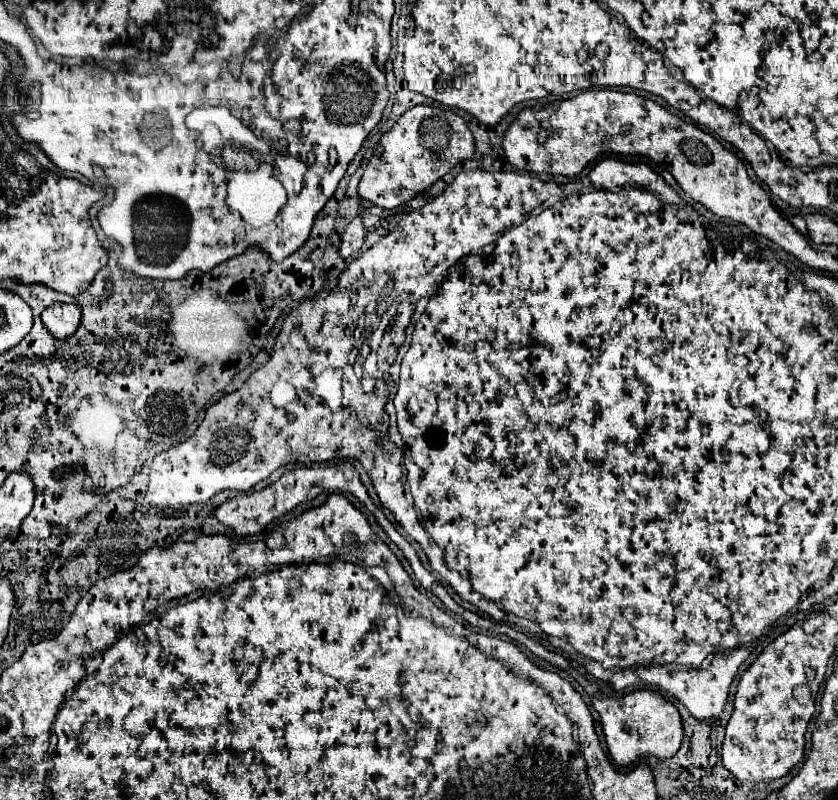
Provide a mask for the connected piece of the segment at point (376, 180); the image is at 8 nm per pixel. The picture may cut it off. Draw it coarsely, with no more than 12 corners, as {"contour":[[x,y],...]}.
{"contour":[[415,105],[359,197],[395,209],[475,153],[465,119]]}

